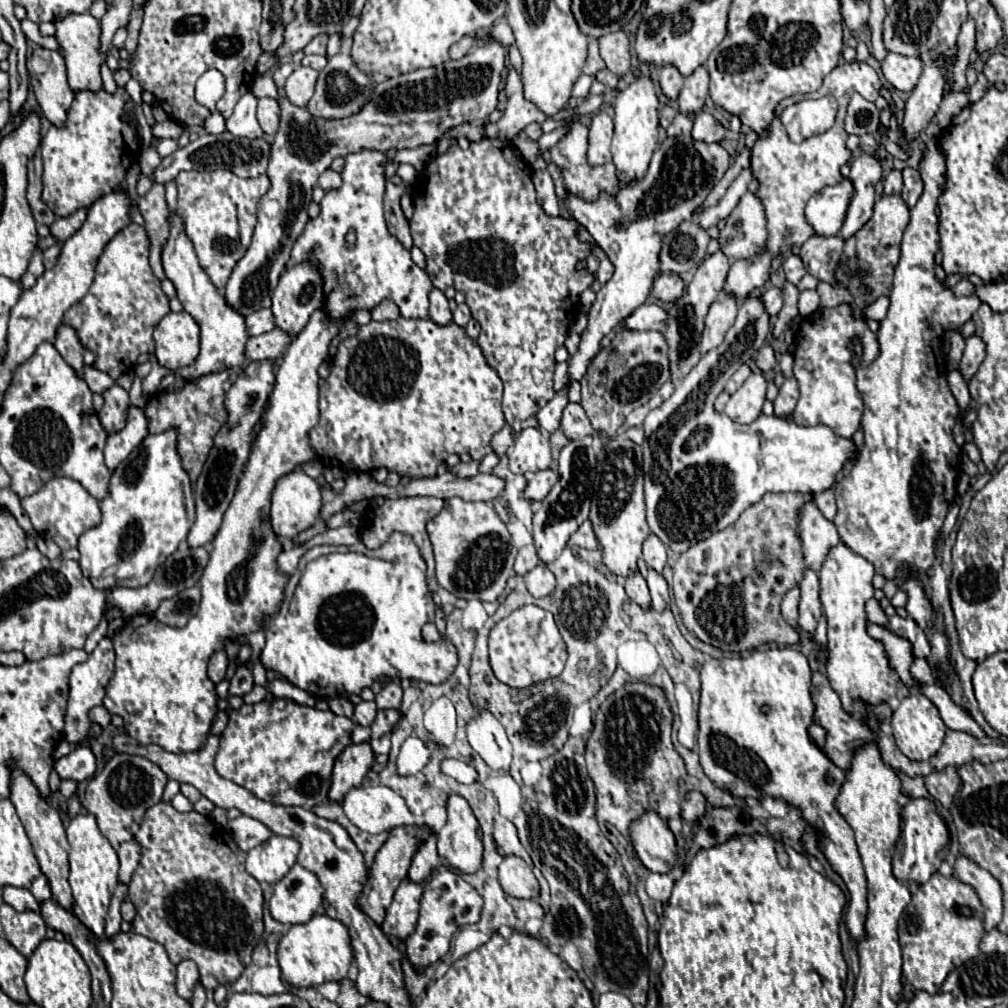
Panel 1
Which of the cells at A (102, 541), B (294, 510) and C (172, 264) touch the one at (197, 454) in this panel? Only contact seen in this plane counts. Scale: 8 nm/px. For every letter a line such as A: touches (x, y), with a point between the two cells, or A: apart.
A: touches (177, 450)
B: apart
C: touches (211, 373)

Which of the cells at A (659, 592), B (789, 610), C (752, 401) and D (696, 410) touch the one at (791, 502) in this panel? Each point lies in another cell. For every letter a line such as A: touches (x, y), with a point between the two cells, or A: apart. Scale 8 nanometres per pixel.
A: touches (670, 592)
B: touches (780, 608)
C: apart
D: touches (742, 512)

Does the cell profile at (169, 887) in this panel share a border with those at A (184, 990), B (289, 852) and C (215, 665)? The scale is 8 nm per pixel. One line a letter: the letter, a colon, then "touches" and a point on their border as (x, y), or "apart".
A: touches (194, 963)
B: touches (250, 873)
C: apart

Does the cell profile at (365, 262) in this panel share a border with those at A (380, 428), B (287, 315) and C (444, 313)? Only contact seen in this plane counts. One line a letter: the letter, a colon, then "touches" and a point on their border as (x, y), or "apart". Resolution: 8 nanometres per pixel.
A: touches (412, 318)
B: touches (318, 273)
C: touches (429, 302)

